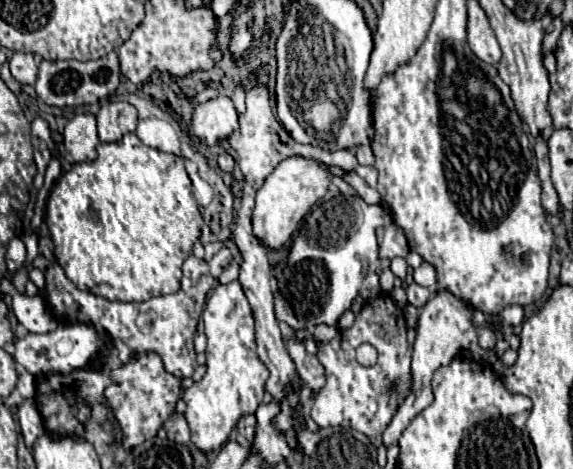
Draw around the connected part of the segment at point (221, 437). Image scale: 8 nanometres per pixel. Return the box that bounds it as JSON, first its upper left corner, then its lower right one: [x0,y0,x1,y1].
[184,281,270,453]

